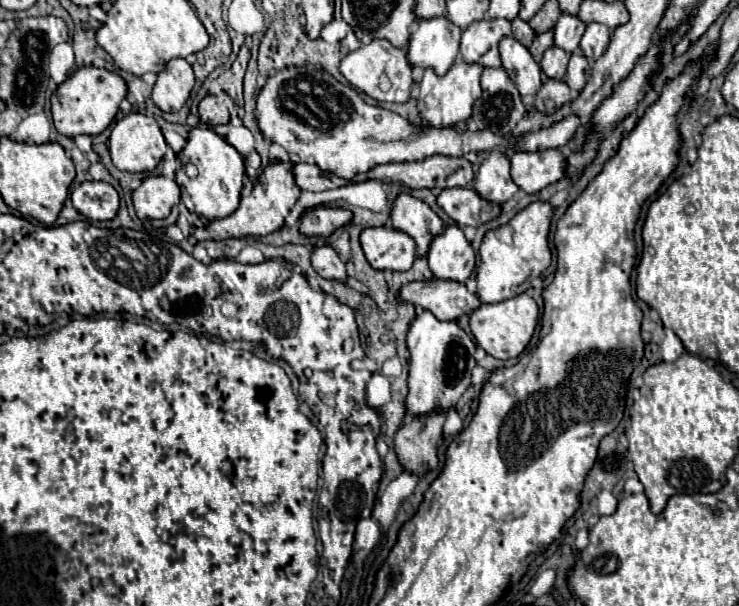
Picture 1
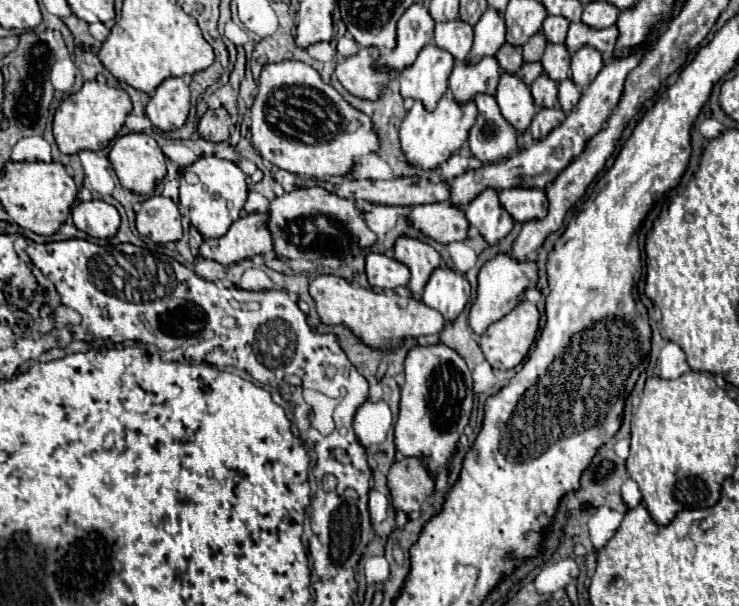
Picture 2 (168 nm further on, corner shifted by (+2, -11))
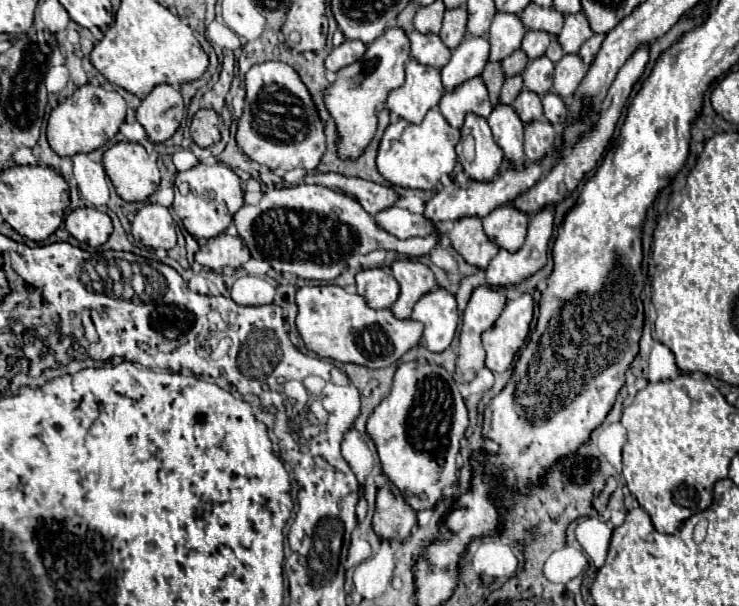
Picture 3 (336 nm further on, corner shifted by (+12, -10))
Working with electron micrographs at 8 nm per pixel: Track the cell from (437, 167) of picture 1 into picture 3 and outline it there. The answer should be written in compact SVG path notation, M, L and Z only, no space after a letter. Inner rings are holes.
M318 173L314 175L314 183L324 185L332 191L342 191L346 195L356 197L356 201L370 213L376 215L378 211L384 211L392 205L396 205L398 201L398 193L394 191L394 187L386 187L386 185L378 185L366 179L358 179L358 177L346 177L346 175L338 175L338 173Z

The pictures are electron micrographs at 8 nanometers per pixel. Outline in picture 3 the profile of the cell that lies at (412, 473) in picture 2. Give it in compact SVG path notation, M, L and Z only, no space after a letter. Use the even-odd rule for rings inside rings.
M392 483L378 489L376 513L374 513L374 531L382 539L404 541L410 535L410 529L416 523L416 511L406 503L402 495L396 495Z

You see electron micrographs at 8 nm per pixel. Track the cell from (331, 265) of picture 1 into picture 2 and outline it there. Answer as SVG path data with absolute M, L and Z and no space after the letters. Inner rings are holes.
M316 276L310 280L310 296L316 302L316 312L324 324L342 324L346 326L362 344L370 348L378 348L382 352L396 350L408 336L428 336L428 334L440 334L444 328L444 318L438 310L428 308L426 304L410 298L408 294L384 294L384 292L372 292L368 288L358 286L356 282L348 282L338 276Z

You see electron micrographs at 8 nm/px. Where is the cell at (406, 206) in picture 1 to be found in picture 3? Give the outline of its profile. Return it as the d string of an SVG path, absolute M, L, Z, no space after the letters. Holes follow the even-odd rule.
M396 259L392 263L392 275L400 283L400 295L396 303L392 305L392 311L400 319L408 319L412 315L414 303L420 299L420 295L432 291L436 287L434 273L428 265L418 263L414 259Z

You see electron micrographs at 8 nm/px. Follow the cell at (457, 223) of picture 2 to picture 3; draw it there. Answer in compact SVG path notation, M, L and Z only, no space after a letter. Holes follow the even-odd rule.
M396 205L380 211L378 215L374 215L374 219L384 231L396 235L398 239L428 237L428 235L440 233L440 229L434 221L426 219L424 215L410 213L408 209L402 209L402 207L396 207Z

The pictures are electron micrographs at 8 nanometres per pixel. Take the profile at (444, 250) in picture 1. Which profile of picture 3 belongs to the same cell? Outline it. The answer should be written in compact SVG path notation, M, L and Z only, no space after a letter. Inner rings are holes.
M436 285L418 299L412 319L424 323L424 345L436 353L444 351L452 343L458 325L456 297Z

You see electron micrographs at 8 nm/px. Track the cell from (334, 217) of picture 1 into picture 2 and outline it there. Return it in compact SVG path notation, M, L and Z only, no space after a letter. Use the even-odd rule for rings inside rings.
M322 186L300 188L280 198L274 198L266 210L268 230L272 234L274 252L286 260L322 260L322 258L350 258L368 250L378 236L366 226L362 210L354 200L346 200L328 192Z

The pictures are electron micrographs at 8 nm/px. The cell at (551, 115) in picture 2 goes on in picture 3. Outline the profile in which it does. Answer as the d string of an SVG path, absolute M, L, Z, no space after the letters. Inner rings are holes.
M532 121L524 127L524 153L528 161L540 161L552 151L556 131L548 121Z

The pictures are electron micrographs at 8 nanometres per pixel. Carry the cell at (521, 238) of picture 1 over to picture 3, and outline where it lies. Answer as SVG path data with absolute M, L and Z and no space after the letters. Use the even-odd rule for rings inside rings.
M478 285L474 287L472 291L472 297L468 301L468 307L464 309L464 317L462 317L462 329L460 329L460 349L458 349L458 371L462 373L462 377L466 381L474 379L476 371L484 367L484 347L482 347L482 341L480 341L480 335L490 329L494 325L494 321L498 319L498 315L502 313L508 297L510 287L502 287L502 285Z

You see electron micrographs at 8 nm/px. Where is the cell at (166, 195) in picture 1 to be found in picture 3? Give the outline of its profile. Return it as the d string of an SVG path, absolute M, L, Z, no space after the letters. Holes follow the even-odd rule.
M146 203L136 211L132 235L152 249L172 249L176 245L176 227L170 211L158 203Z

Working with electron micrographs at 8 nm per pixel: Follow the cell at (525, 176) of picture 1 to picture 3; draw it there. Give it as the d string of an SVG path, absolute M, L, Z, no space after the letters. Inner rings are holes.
M506 203L490 211L482 219L482 223L486 235L494 239L498 247L504 247L508 251L518 251L526 239L528 219L530 217L524 211L516 209L512 203Z

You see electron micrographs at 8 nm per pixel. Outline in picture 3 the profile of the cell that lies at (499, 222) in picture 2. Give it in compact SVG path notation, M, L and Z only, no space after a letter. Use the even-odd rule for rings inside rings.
M466 215L454 221L450 231L452 247L472 265L486 267L496 255L498 245L494 239L488 239L482 227L482 219L476 215Z

